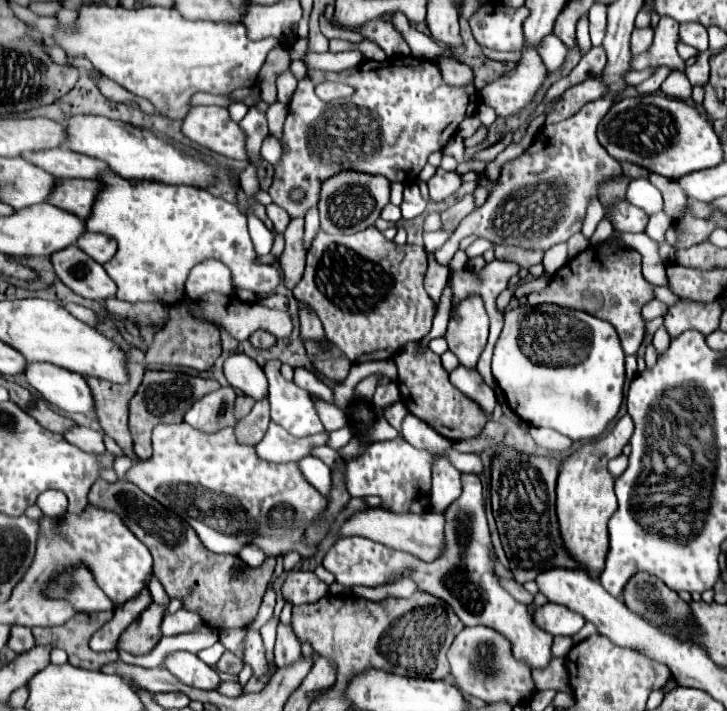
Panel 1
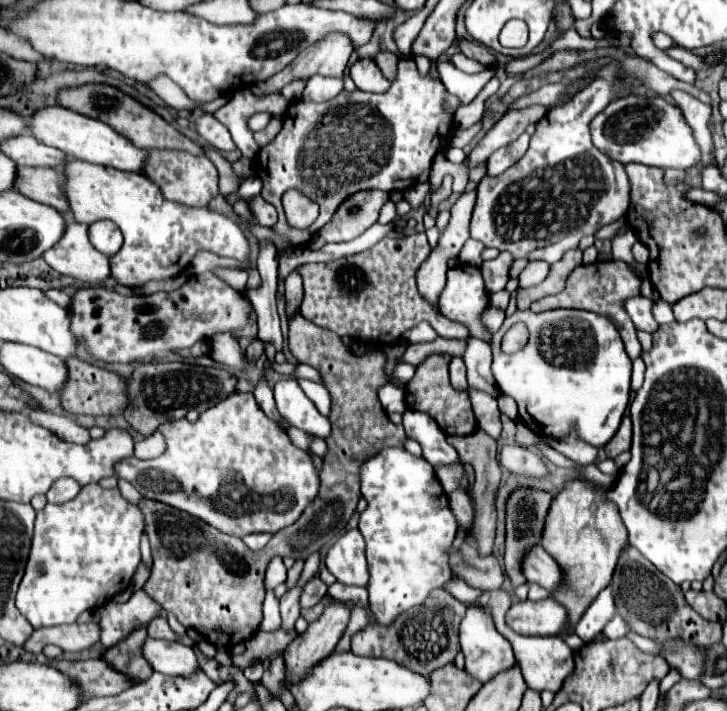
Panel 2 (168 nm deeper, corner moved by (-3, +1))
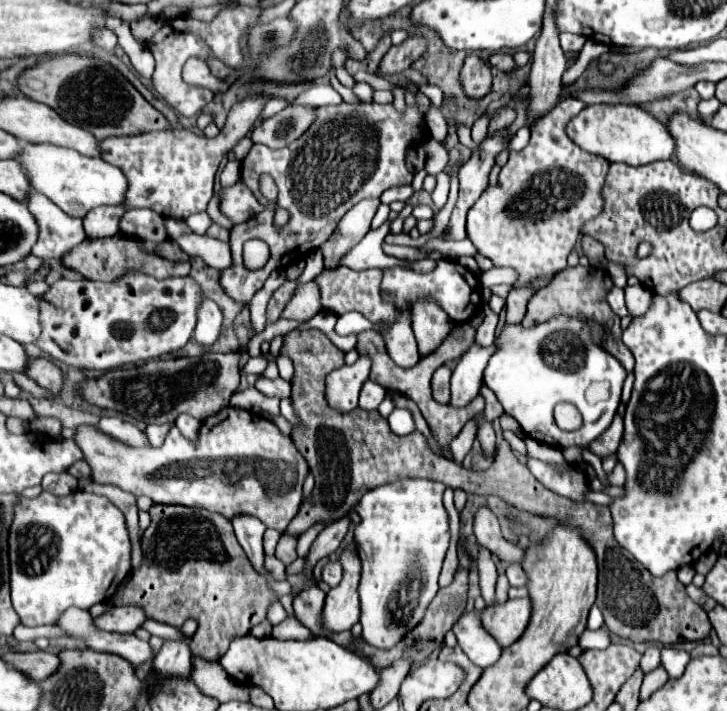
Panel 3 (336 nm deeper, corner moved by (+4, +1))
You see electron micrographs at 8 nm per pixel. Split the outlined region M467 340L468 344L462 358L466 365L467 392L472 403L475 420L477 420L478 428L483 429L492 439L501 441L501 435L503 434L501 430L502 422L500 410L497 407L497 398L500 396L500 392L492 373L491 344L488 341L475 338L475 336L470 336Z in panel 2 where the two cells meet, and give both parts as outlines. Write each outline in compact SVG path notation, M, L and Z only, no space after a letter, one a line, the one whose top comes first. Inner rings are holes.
M475 336L467 339L466 351L462 355L466 365L467 390L483 391L493 397L500 396L492 373L492 348L488 341Z
M467 390L478 428L496 441L501 441L502 422L496 397L479 390Z

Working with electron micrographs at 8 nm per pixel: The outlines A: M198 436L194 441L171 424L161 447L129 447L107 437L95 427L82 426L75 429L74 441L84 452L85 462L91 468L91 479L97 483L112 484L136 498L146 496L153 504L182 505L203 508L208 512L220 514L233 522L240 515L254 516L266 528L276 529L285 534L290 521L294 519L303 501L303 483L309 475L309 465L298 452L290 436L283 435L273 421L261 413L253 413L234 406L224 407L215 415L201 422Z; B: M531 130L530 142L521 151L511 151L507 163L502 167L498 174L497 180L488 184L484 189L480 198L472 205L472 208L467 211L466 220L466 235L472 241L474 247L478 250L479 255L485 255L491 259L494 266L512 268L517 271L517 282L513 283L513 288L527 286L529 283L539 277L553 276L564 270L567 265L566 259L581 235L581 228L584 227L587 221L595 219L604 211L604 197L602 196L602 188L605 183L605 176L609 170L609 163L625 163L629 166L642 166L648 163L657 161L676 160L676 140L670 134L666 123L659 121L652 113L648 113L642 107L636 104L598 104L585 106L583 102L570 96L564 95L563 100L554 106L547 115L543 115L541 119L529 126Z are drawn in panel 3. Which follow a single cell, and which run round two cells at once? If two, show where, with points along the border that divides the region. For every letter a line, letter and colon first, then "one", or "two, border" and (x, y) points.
A: one
B: two, border (584, 105), (567, 123), (567, 134), (579, 146), (594, 154), (599, 154), (609, 162)

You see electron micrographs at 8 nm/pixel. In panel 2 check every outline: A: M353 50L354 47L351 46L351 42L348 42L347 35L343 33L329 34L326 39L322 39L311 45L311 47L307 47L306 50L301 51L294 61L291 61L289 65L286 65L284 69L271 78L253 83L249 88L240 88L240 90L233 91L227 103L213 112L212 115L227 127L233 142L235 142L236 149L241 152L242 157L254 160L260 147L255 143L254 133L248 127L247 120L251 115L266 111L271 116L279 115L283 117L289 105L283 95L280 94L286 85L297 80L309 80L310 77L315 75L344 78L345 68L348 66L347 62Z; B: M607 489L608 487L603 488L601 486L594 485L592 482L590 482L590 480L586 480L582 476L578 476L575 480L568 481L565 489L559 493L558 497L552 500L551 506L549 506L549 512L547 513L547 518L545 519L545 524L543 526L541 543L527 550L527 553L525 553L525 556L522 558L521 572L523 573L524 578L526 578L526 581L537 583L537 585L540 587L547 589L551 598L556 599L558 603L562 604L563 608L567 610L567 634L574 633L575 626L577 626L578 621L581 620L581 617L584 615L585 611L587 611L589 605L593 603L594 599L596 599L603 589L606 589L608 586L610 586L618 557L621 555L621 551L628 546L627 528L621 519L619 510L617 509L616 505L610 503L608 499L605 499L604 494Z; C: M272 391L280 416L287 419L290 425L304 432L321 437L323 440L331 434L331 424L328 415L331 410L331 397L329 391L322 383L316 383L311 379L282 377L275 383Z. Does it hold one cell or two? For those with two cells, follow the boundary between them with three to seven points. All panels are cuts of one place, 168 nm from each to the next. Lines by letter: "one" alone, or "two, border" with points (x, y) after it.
A: two, border (247, 88), (256, 96), (279, 94)
B: two, border (541, 544), (542, 548), (555, 561), (561, 574), (561, 581), (550, 594)
C: two, border (296, 378), (296, 383), (315, 406), (327, 416)

